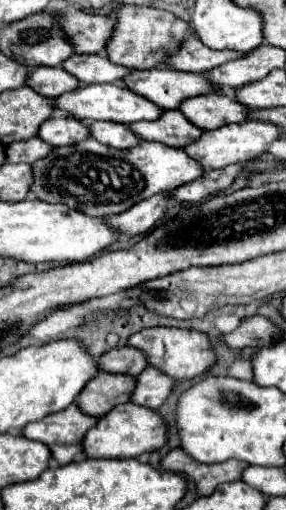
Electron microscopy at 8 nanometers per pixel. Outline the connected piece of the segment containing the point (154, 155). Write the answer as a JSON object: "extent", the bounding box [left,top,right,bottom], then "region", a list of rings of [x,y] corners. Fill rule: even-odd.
{"extent":[32,137,200,215],"region":[[[90,137],[70,147],[58,147],[48,157],[36,161],[32,193],[42,201],[66,203],[92,215],[116,215],[146,197],[192,183],[200,175],[200,163],[188,157],[184,149],[156,141],[142,141],[132,149],[114,149]]]}

